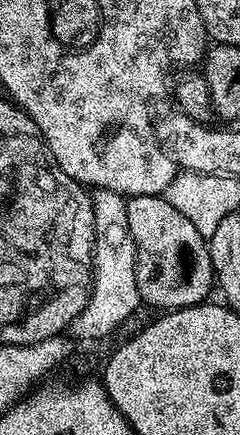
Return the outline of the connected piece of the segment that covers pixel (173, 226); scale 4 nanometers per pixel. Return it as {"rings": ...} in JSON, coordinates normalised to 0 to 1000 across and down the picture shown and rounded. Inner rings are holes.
{"rings":[[[683,451],[529,453],[533,517],[567,568],[575,676],[650,713],[788,708],[846,699],[892,671],[892,637],[858,547],[808,529],[808,510],[725,483]]]}

